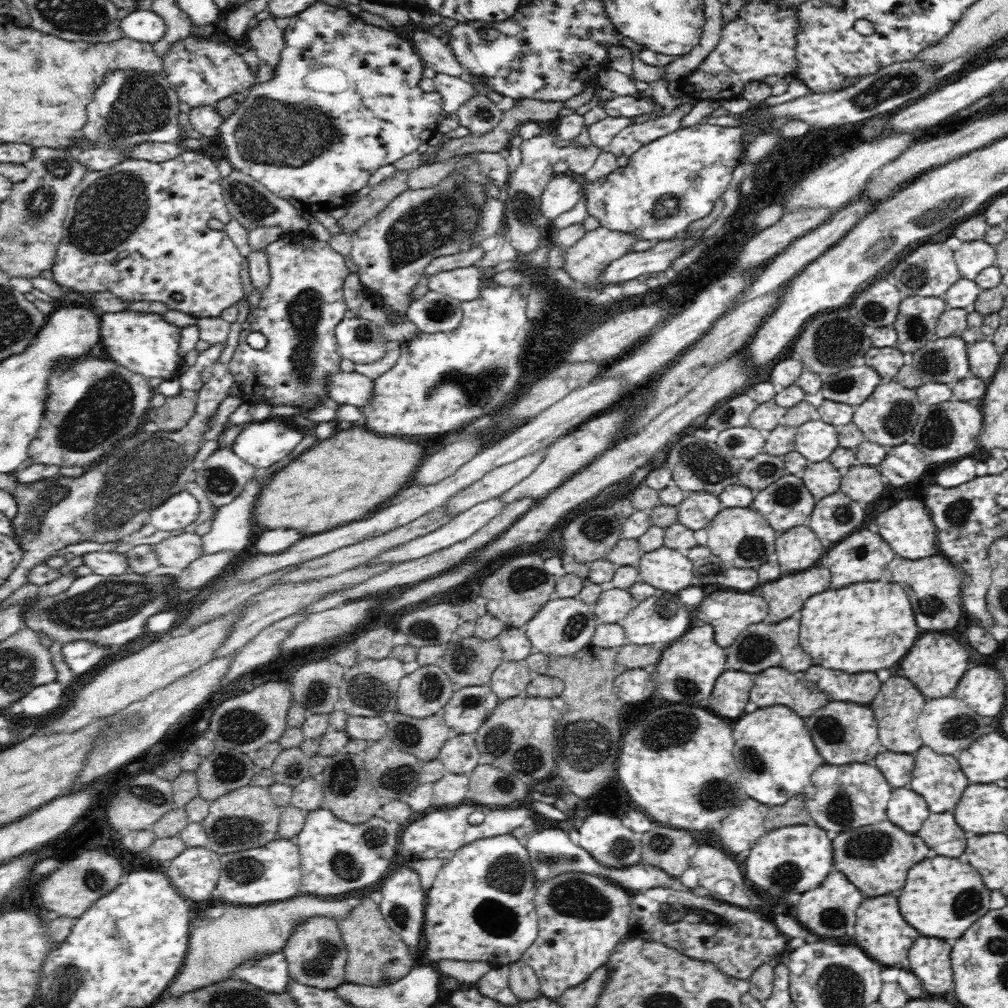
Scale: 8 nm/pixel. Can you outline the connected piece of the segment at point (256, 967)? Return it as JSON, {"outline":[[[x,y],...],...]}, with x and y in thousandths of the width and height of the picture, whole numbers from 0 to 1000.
{"outline":[[[280,945],[270,946],[252,955],[245,955],[233,964],[233,971],[247,974],[270,987],[282,986],[287,969],[285,953]]]}

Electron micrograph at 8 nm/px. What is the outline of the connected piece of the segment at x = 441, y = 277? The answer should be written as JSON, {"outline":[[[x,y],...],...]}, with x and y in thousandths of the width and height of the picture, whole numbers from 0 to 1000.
{"outline":[[[476,262],[434,270],[426,274],[426,288],[458,300],[472,298],[478,290]]]}

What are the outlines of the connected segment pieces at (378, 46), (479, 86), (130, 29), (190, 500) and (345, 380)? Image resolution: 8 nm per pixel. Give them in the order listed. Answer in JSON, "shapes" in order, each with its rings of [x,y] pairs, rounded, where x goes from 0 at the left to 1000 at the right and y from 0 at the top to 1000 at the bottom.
{"shapes":[[[[319,1],[312,2],[312,4],[308,4],[300,12],[296,12],[289,19],[288,24],[281,30],[282,49],[278,54],[276,63],[272,66],[271,76],[264,81],[254,81],[250,84],[243,91],[244,99],[216,127],[219,141],[224,145],[222,157],[228,161],[231,168],[249,175],[255,182],[262,185],[264,188],[270,190],[271,193],[287,198],[299,210],[307,212],[313,209],[326,210],[331,208],[331,206],[343,203],[354,189],[364,185],[367,175],[375,167],[405,155],[407,151],[415,149],[419,143],[424,142],[435,130],[435,117],[438,115],[439,111],[438,93],[434,89],[425,92],[417,87],[417,79],[420,77],[419,71],[421,71],[422,64],[412,50],[410,42],[397,38],[388,28],[365,24],[359,18],[351,15],[351,12],[345,9],[333,8],[333,6],[321,4]]],[[[462,74],[462,81],[471,89],[471,92],[454,107],[453,115],[457,124],[464,127],[468,132],[477,132],[488,129],[496,122],[499,112],[494,109],[494,105],[478,91],[486,89],[484,87],[484,76],[482,74]]],[[[135,10],[120,21],[119,28],[124,37],[153,44],[165,35],[165,24],[161,16],[151,10]]],[[[182,486],[157,501],[148,510],[148,515],[156,527],[174,530],[181,528],[191,520],[195,516],[197,509],[198,505],[194,494]]],[[[335,369],[328,375],[328,394],[334,400],[365,403],[371,399],[371,376],[355,369]]]]}

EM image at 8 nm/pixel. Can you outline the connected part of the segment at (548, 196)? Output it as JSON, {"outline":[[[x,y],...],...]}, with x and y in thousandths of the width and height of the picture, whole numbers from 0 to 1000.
{"outline":[[[569,171],[554,172],[546,177],[536,194],[540,215],[549,218],[575,200],[576,185]]]}

